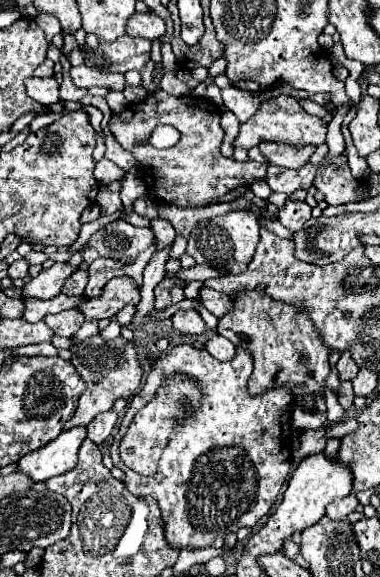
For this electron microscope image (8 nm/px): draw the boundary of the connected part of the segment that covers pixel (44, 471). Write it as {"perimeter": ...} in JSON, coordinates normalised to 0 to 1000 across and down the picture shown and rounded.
{"perimeter":[[[226,742],[168,745],[142,766],[111,773],[89,787],[68,787],[47,801],[47,815],[74,821],[89,835],[116,835],[137,825],[184,818],[205,801],[205,776],[226,759]]]}

